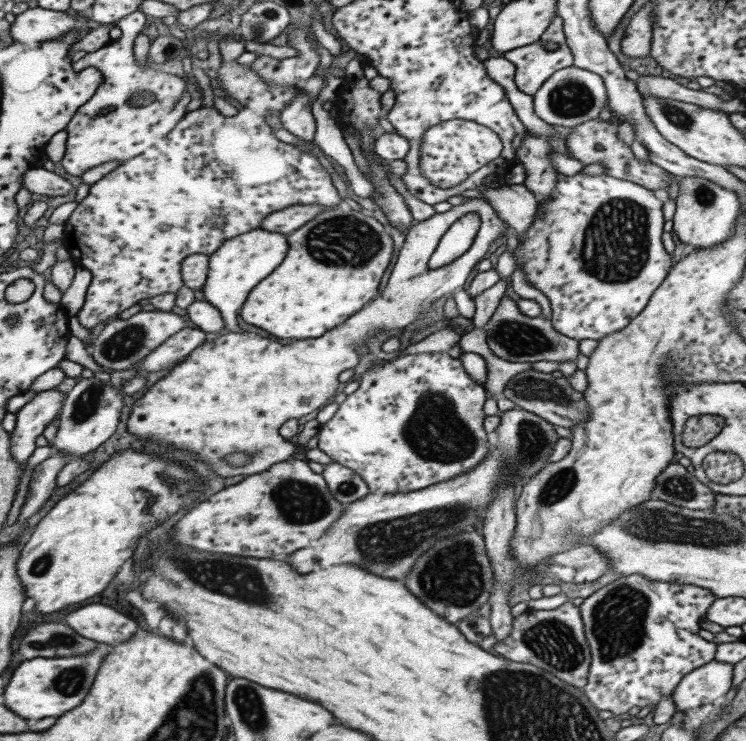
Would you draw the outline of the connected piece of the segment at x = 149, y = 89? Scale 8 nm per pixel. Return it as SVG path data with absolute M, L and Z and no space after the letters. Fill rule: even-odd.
M137 9L119 19L115 22L121 30L119 39L111 40L71 63L71 68L76 73L83 71L85 67L97 70L102 76L102 83L96 88L93 96L77 108L69 123L65 125L65 152L60 164L67 174L80 176L93 166L117 160L123 148L127 150L129 146L141 142L143 136L151 130L151 126L171 112L179 94L183 92L183 80L176 74L159 73L147 66L142 69L135 63L131 48L135 36L143 28L145 15L142 10ZM108 107L107 114L97 116L102 108Z

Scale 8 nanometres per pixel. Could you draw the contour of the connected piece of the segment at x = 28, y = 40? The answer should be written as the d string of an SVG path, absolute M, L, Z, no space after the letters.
M37 6L15 15L9 32L18 44L31 45L55 40L79 26L80 20L75 13L45 10Z

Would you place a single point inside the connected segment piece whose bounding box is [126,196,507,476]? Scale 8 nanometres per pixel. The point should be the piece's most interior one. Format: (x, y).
(231, 395)

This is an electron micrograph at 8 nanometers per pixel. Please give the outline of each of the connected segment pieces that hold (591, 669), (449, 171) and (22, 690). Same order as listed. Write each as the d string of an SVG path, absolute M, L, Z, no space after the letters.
M638 574L620 576L613 582L606 584L603 588L599 588L599 590L590 594L589 597L586 597L579 606L579 614L582 620L584 637L590 650L590 663L588 666L586 683L585 686L581 687L587 700L597 710L607 710L607 712L616 715L623 714L623 712L627 713L627 710L633 708L633 706L643 708L643 706L647 706L648 704L657 704L657 702L663 700L663 698L670 698L673 689L677 686L677 683L681 680L681 677L684 674L713 660L716 644L699 637L697 632L699 632L700 629L698 622L701 618L704 618L707 607L711 606L715 600L715 597L713 597L708 590L695 584L673 584L669 582L661 582L660 580L647 580L644 576L639 576Z
M452 119L433 125L423 133L419 168L422 175L437 188L449 188L463 182L467 175L497 157L501 141L490 129L471 120Z
M97 644L97 648L93 648L93 652L88 652L84 655L62 656L61 658L53 658L53 660L31 658L31 660L27 660L27 662L21 662L21 664L13 670L9 682L7 682L5 690L3 690L3 698L5 698L3 704L5 704L9 710L13 710L17 716L25 718L25 720L27 720L27 718L39 720L39 718L47 718L47 716L55 716L55 718L57 718L57 716L65 714L67 710L75 708L77 704L81 704L83 696L87 694L87 690L89 690L89 686L91 686L91 682L93 682L93 676L95 676L95 672L97 672L97 668L101 666L103 657L103 650L101 650L99 644Z

